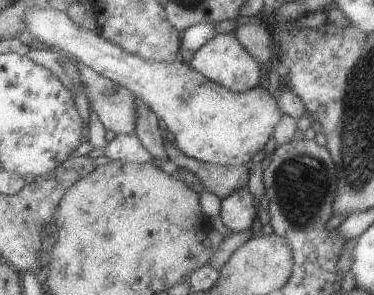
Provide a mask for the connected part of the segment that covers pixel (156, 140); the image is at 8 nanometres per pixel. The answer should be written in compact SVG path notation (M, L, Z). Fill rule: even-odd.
M134 97L134 135L142 143L142 147L154 157L167 161L166 152L162 147L162 131L158 129L157 115L140 99Z

